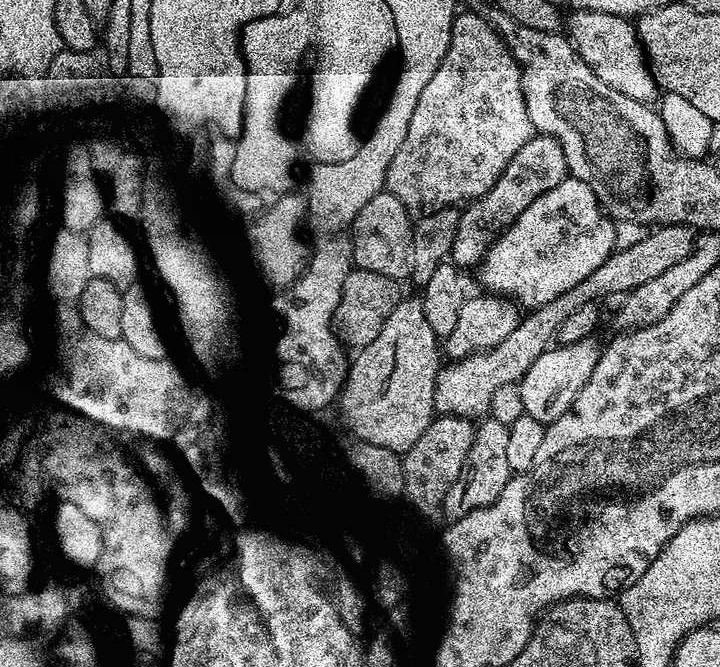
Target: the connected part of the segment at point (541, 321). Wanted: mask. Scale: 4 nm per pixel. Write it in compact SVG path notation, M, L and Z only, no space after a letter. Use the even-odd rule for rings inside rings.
M661 225L651 232L654 233L643 235L636 244L617 249L593 274L574 286L573 290L568 290L554 298L554 301L529 311L526 314L528 316L517 323L514 334L510 334L510 338L497 348L465 355L465 360L460 360L449 368L448 365L443 367L437 381L438 400L443 411L448 414L463 414L469 418L480 415L483 417L491 409L493 398L499 389L519 383L534 362L555 343L562 324L578 310L578 306L601 301L606 296L620 296L631 292L652 281L671 266L684 261L695 247L695 233L687 225Z

